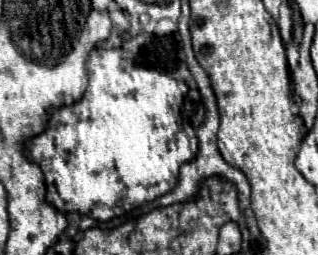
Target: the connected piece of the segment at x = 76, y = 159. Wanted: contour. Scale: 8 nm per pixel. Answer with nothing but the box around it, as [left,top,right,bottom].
[25,48,197,220]

